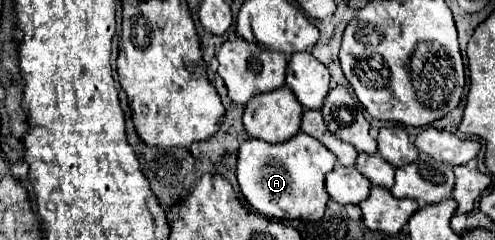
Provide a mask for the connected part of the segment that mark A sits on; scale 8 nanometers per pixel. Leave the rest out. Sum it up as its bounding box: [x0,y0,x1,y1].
[236,131,336,221]

